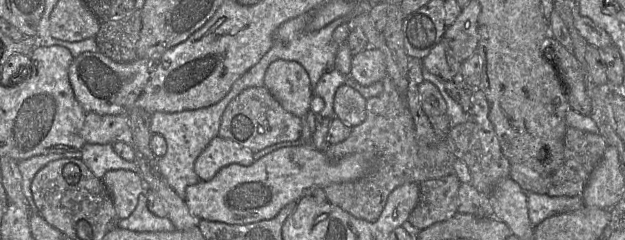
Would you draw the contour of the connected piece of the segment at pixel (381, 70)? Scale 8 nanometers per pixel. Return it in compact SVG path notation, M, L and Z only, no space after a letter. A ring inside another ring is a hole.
M368 47L353 55L350 76L363 86L382 81L387 76L383 53L379 49Z

